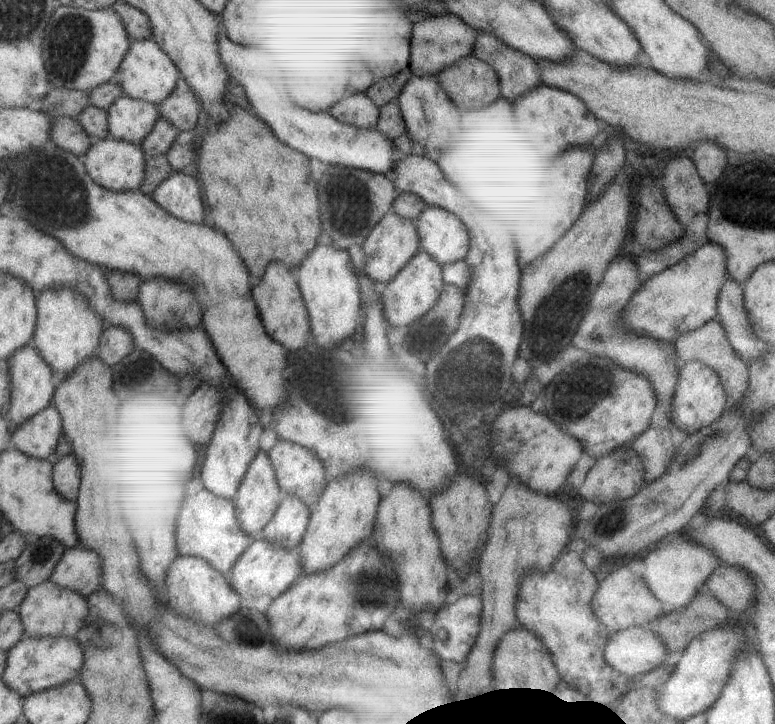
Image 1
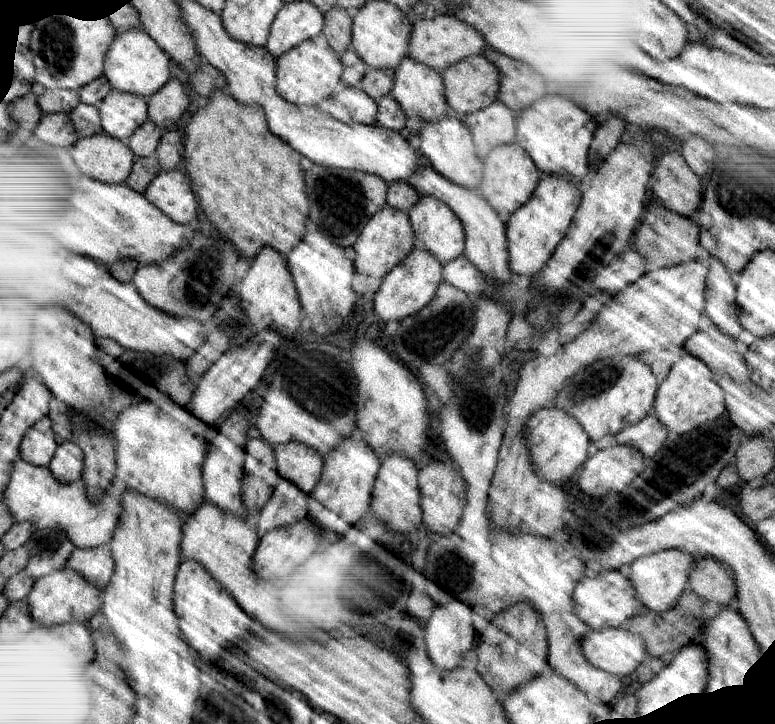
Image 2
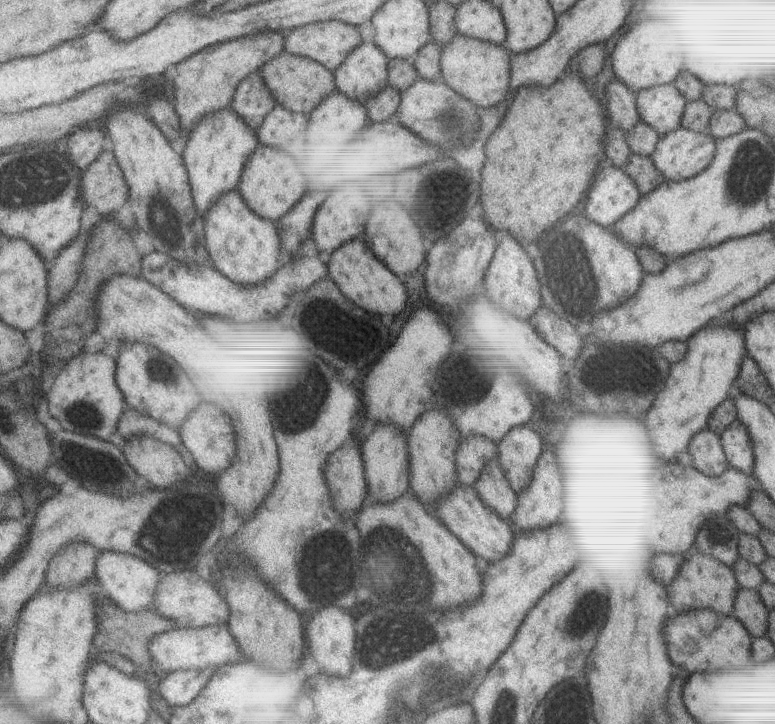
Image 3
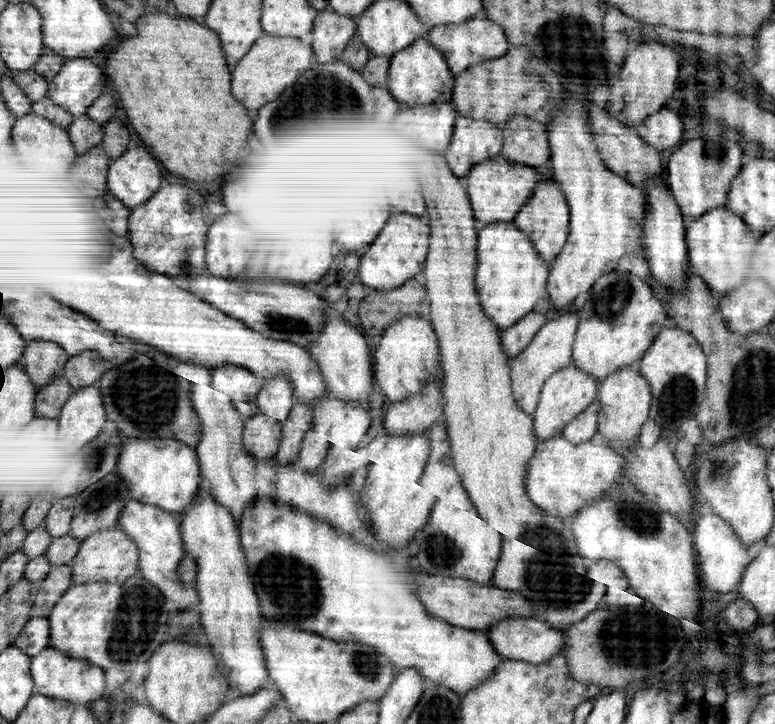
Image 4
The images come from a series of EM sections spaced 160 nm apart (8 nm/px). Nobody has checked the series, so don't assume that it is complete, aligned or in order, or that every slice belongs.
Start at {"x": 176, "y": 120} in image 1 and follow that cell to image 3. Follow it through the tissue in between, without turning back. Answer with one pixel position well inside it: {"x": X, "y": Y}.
{"x": 621, "y": 113}

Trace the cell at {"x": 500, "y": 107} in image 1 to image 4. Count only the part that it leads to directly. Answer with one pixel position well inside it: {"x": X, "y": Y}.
{"x": 474, "y": 141}

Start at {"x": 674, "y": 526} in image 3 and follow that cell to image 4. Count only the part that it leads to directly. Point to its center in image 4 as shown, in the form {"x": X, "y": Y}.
{"x": 157, "y": 533}

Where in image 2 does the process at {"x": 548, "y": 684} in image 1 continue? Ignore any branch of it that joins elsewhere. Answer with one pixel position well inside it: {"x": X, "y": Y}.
{"x": 513, "y": 650}

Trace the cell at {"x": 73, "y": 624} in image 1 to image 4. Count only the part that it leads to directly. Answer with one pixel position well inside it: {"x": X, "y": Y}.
{"x": 109, "y": 556}

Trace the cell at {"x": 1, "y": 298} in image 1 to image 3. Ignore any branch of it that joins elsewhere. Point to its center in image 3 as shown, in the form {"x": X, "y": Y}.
{"x": 767, "y": 335}

